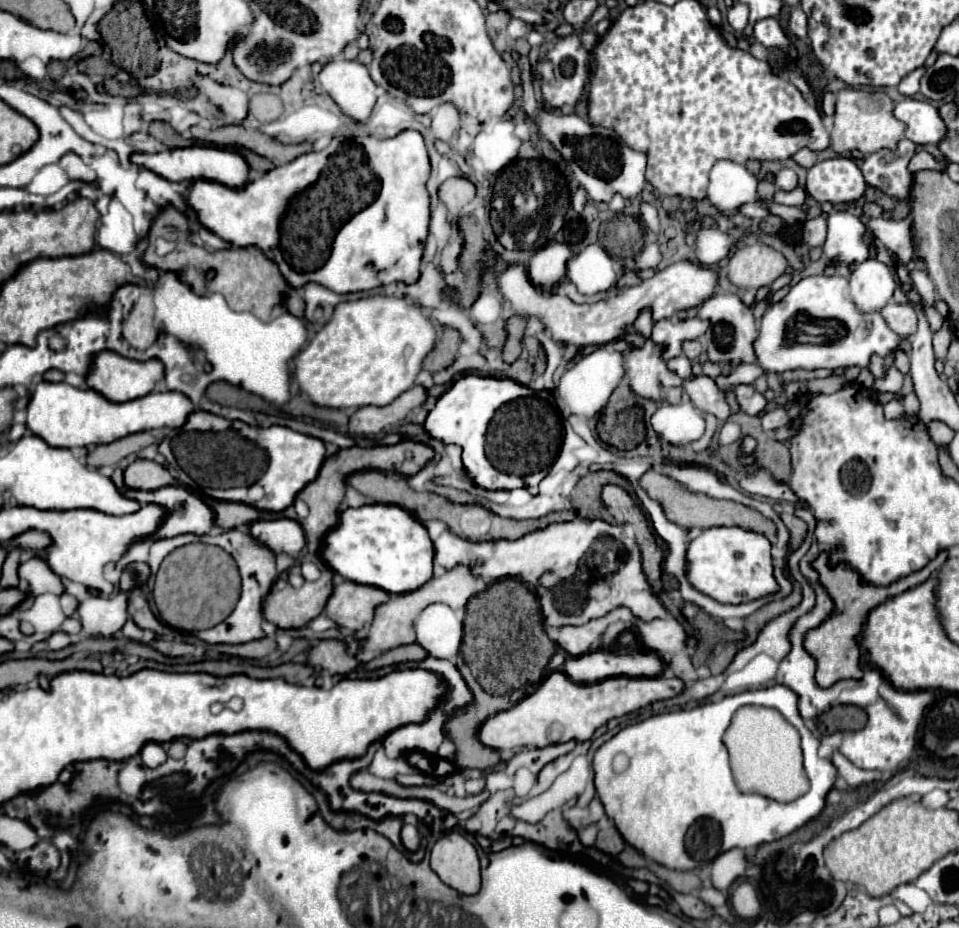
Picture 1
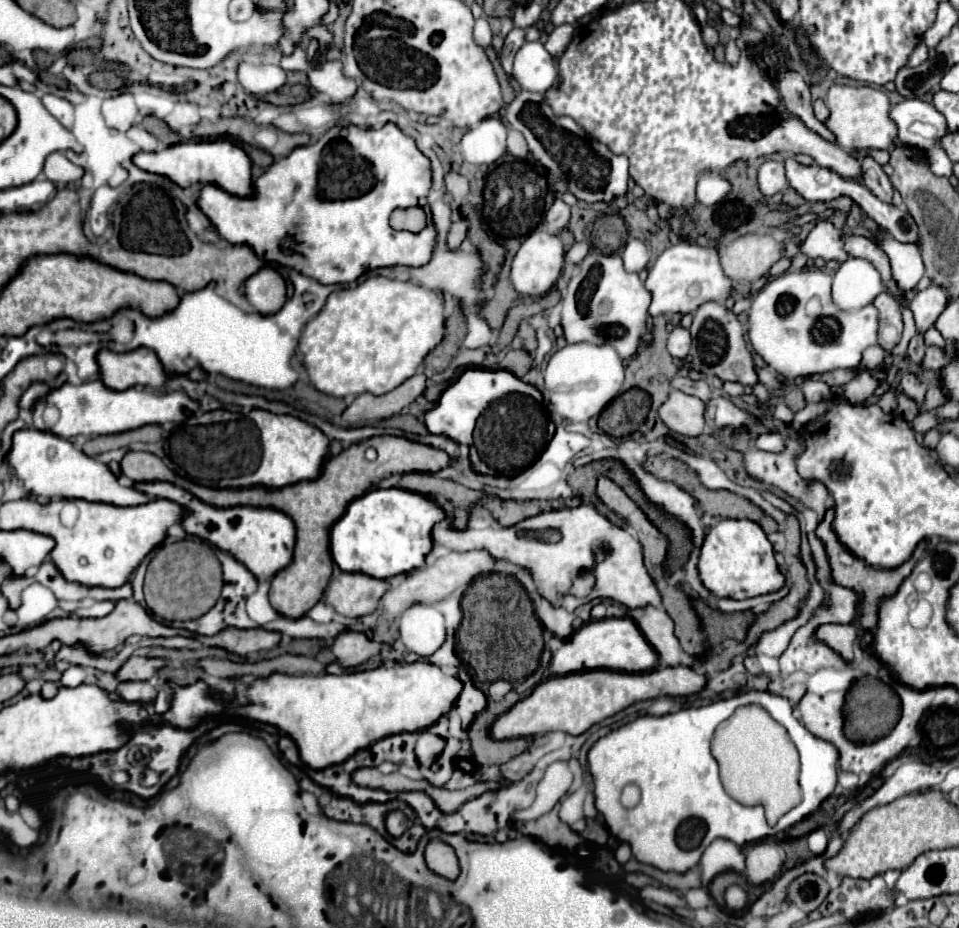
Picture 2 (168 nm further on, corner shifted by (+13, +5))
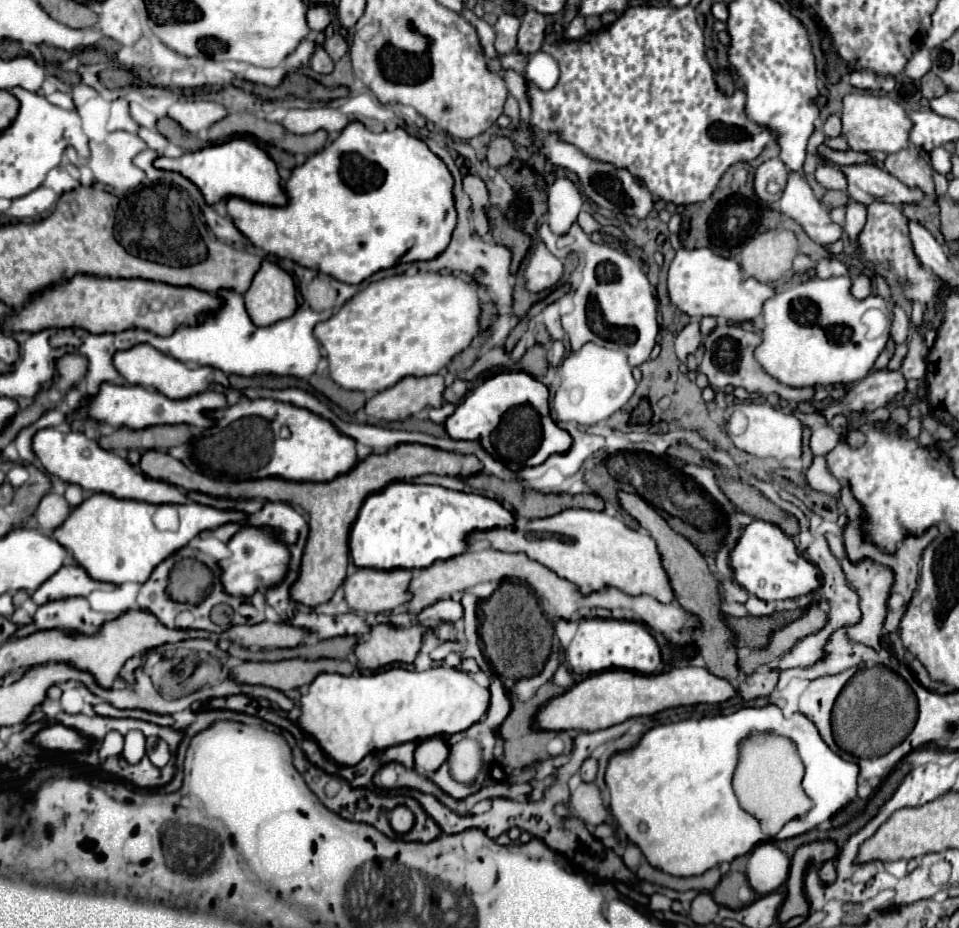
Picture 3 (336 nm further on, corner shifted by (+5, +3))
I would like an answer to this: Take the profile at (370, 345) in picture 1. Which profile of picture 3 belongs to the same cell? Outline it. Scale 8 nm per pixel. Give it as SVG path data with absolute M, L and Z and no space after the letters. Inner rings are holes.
M440 273L394 275L372 281L350 301L346 301L328 321L314 327L314 335L326 351L330 377L350 391L384 391L396 385L402 377L434 375L444 369L450 359L466 349L478 333L480 303L476 291L460 277Z

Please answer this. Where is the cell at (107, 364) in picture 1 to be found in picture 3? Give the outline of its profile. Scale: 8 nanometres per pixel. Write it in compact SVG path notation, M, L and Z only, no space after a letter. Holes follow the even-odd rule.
M140 343L140 345L136 345L136 347L128 349L128 351L118 351L114 355L114 367L130 385L154 387L154 389L158 389L162 395L166 395L170 399L184 399L184 397L190 397L194 393L206 391L210 385L226 381L226 375L222 375L222 371L218 371L214 367L188 369L178 359L172 359L172 357L156 351L148 343Z

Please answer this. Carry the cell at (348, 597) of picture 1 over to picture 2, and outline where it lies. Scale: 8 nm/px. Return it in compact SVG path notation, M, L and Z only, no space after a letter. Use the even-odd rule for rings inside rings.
M338 571L332 575L324 599L344 617L362 617L376 611L378 601L388 587L390 583L386 579Z

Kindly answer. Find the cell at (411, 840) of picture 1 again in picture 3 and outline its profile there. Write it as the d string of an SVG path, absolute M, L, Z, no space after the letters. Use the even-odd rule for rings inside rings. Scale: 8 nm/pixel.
M396 807L390 815L390 825L398 835L408 833L414 827L414 815L408 807Z

